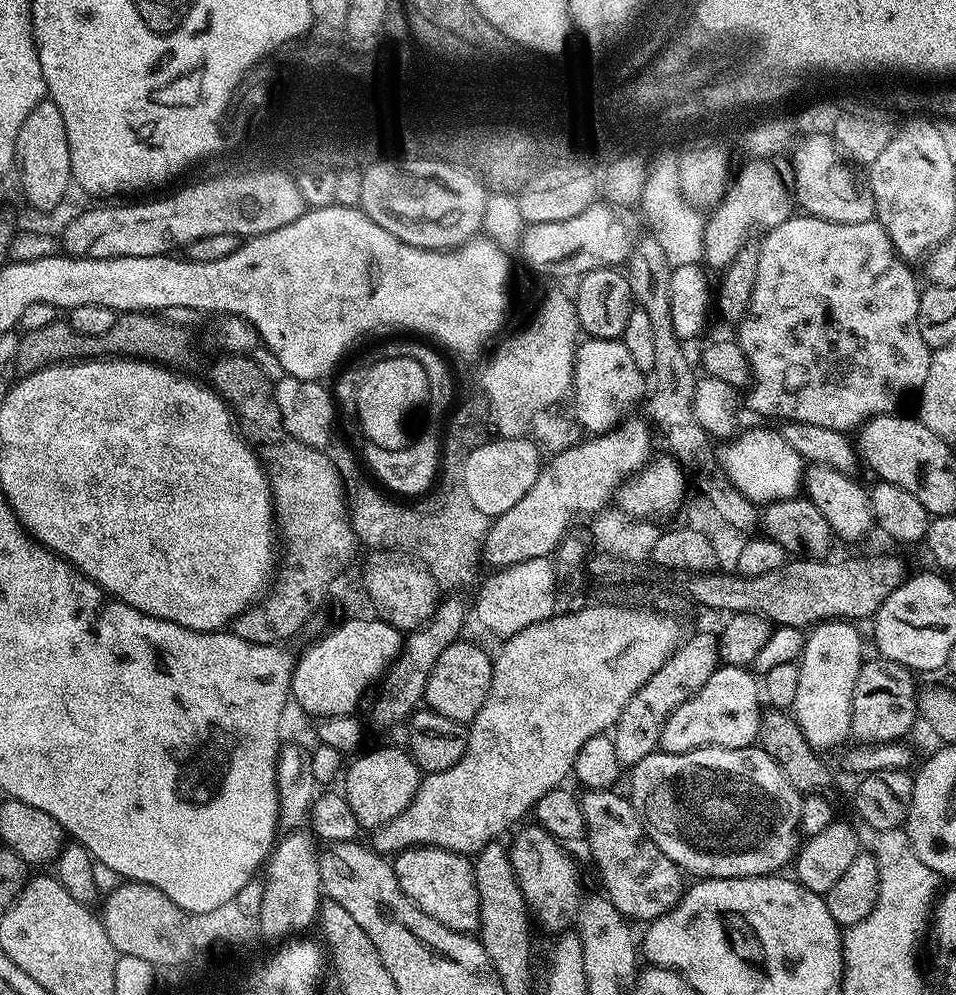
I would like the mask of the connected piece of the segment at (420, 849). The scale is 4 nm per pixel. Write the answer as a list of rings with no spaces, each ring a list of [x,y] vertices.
[[[417,846],[395,853],[394,867],[402,890],[421,910],[442,926],[469,934],[479,926],[479,896],[473,861],[467,855],[445,848]]]

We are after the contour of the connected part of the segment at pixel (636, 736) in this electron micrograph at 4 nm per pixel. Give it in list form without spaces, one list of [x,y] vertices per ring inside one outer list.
[[[700,632],[697,636],[685,639],[666,662],[662,662],[662,667],[650,677],[650,682],[626,702],[626,710],[618,718],[612,741],[614,751],[618,754],[618,762],[621,766],[631,766],[642,762],[651,752],[660,748],[660,735],[674,710],[682,706],[688,697],[693,695],[706,682],[710,682],[710,674],[714,674],[716,669],[721,667],[720,662],[720,642],[715,635],[708,632]]]

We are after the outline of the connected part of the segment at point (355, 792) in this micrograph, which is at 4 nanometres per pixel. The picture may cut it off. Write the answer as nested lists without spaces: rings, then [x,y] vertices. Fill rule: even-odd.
[[[403,747],[400,748],[376,748],[358,757],[349,768],[347,765],[343,773],[342,795],[346,802],[350,802],[350,810],[354,810],[358,822],[365,829],[375,830],[398,818],[410,806],[416,791],[420,789],[420,767]]]

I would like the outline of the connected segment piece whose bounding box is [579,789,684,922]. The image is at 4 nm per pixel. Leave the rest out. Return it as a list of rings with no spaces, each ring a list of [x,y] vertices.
[[[587,789],[579,797],[586,841],[600,870],[606,898],[627,919],[651,922],[664,916],[684,892],[681,869],[659,850],[631,801],[613,789]]]

